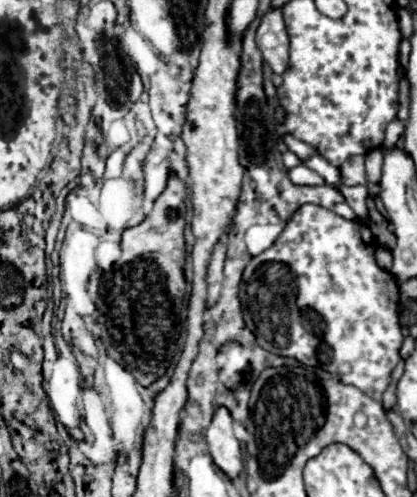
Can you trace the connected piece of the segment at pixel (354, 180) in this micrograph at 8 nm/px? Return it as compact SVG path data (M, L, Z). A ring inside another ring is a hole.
M351 157L341 165L339 169L341 181L345 185L367 185L367 175L365 175L365 157Z

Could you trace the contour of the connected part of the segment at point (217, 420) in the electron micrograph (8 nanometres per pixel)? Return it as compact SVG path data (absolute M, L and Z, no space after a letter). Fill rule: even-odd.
M219 407L207 433L207 443L215 465L229 477L235 479L241 469L241 445L233 435L233 419L225 407Z

